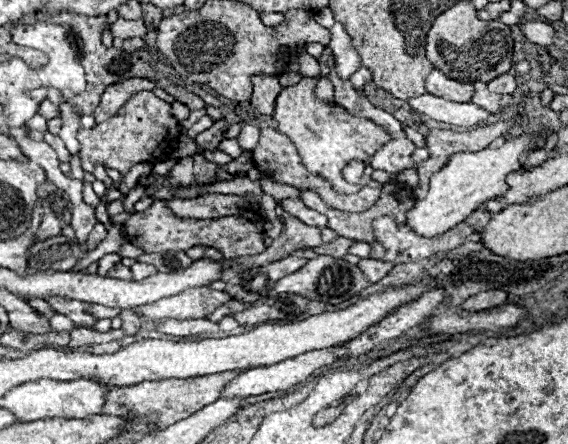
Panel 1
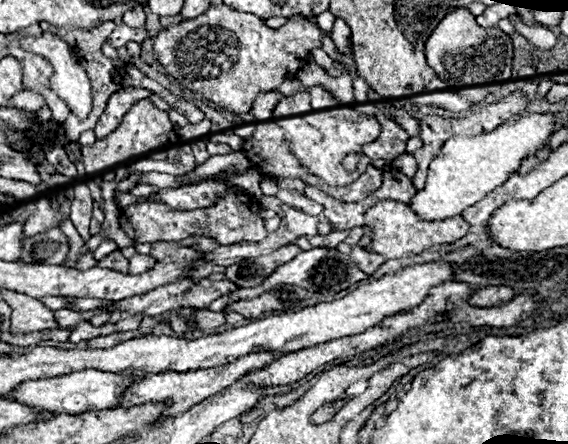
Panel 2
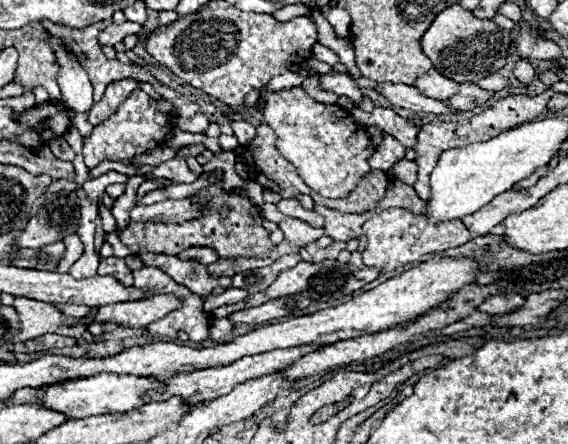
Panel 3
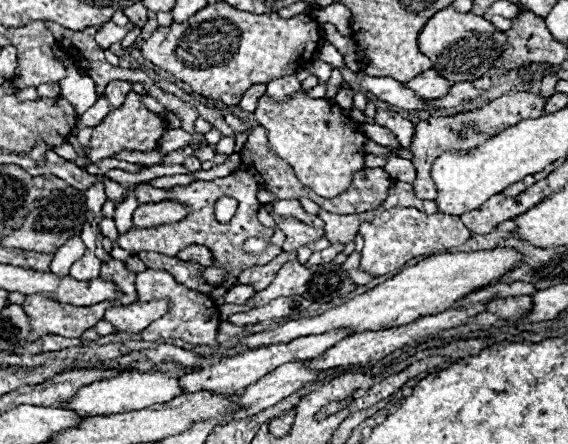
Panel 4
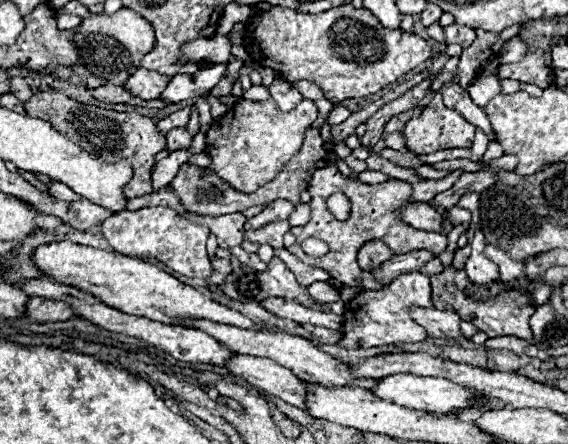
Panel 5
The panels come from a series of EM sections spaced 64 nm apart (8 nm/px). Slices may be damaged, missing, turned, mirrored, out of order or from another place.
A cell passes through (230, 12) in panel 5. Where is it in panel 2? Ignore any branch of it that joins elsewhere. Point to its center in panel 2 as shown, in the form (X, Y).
(341, 33)

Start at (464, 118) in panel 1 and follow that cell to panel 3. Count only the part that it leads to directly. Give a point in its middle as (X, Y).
(402, 96)

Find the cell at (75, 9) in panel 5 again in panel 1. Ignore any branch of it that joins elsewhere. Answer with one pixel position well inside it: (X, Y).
(538, 33)

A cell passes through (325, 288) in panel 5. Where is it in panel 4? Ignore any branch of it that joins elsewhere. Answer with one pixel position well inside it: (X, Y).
(240, 294)

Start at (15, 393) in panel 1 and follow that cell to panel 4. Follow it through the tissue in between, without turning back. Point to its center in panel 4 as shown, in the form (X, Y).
(126, 393)

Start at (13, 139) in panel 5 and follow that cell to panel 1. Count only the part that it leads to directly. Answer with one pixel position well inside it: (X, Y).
(470, 179)

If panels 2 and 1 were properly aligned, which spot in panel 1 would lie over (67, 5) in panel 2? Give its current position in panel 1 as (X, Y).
(66, 0)

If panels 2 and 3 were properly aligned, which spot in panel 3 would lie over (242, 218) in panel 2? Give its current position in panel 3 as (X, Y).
(245, 229)

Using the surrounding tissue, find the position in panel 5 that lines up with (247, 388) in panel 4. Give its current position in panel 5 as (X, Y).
(320, 388)

